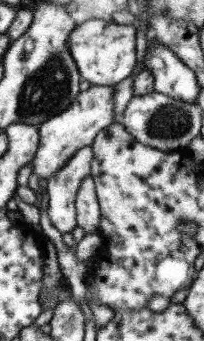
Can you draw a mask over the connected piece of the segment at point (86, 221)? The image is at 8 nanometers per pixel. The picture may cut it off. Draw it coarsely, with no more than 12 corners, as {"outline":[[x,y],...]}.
{"outline":[[90,175],[76,192],[77,227],[99,234],[100,206]]}

